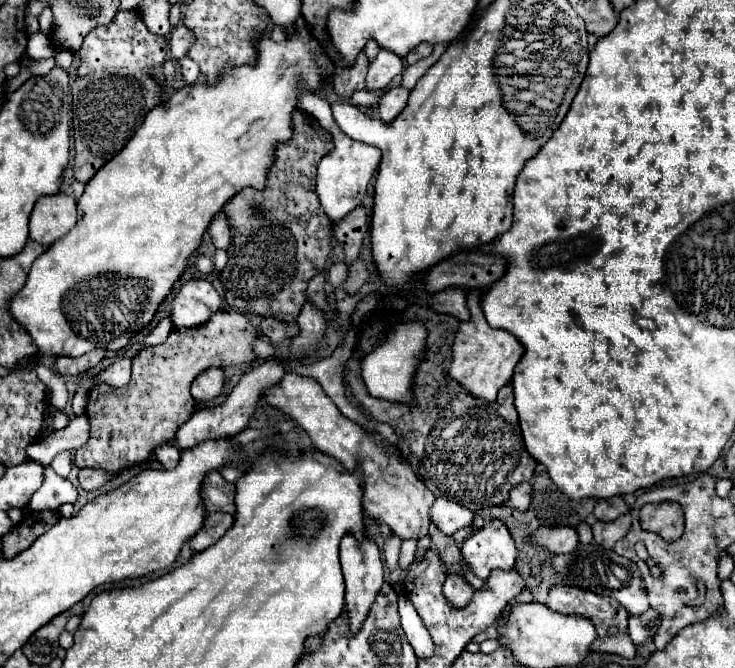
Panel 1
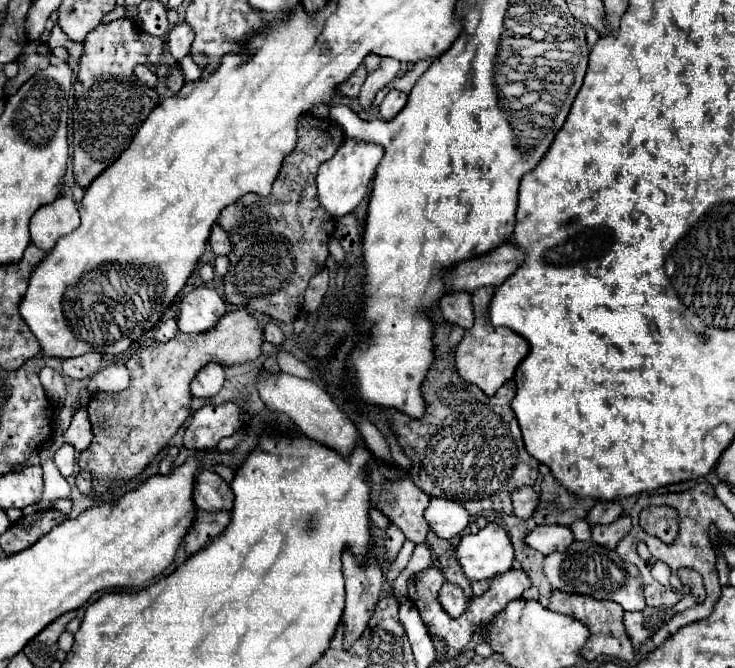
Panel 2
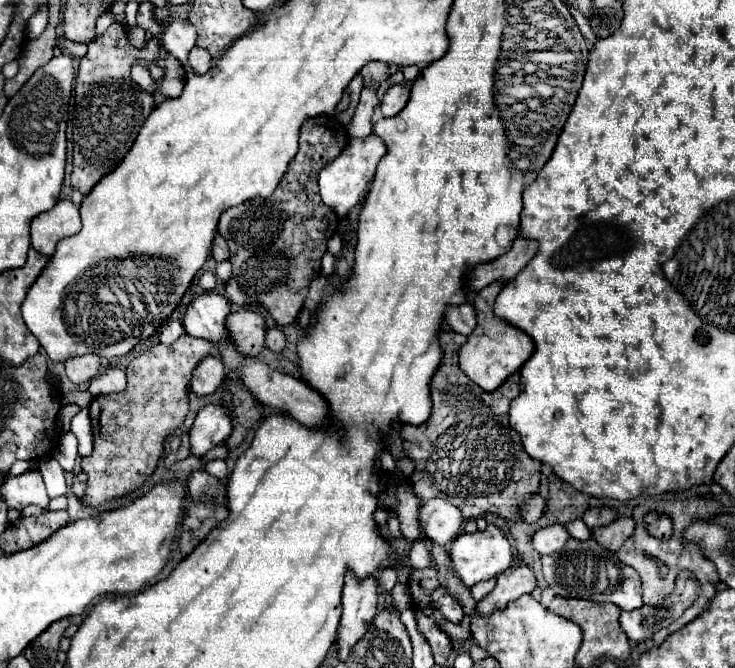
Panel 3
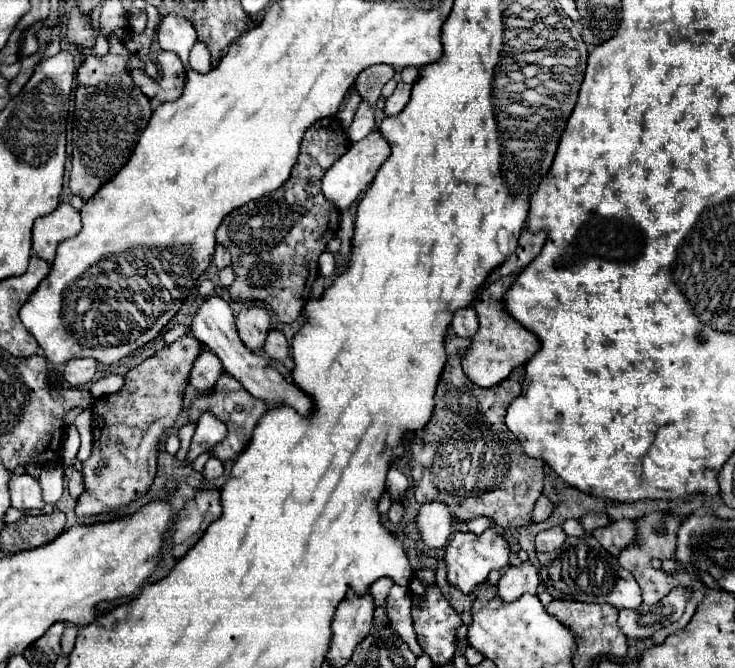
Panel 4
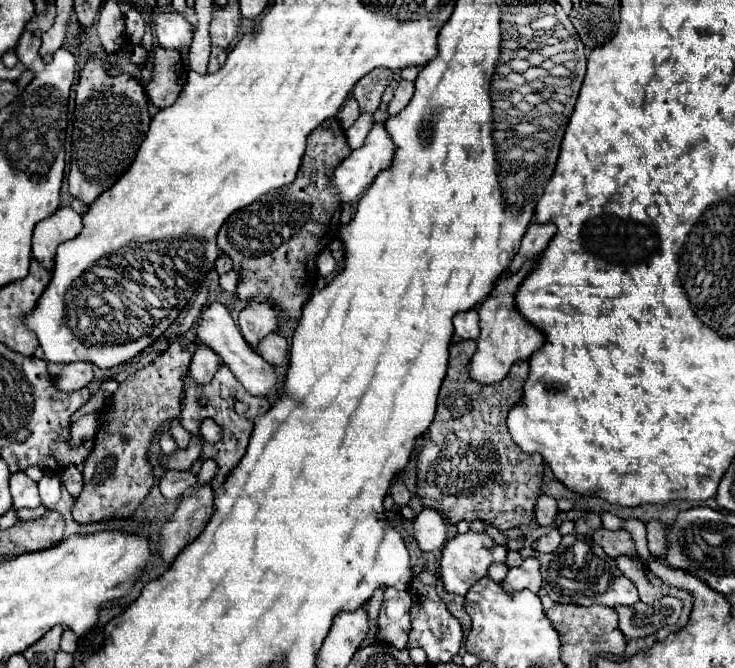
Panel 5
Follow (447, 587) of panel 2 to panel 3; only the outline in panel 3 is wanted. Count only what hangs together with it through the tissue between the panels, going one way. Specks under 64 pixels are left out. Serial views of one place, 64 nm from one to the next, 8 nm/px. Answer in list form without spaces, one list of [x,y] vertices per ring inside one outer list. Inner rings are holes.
[[[440,586],[432,592],[432,606],[438,608],[442,612],[442,616],[448,618],[450,622],[460,622],[464,618],[464,610],[462,610],[458,598],[452,596],[444,586]]]

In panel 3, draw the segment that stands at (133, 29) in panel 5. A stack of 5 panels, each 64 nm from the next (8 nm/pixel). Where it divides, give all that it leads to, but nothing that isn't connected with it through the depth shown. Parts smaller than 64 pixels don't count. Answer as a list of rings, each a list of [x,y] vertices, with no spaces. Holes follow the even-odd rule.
[[[142,2],[140,10],[138,10],[138,20],[136,22],[138,22],[140,28],[144,28],[144,30],[148,30],[152,34],[162,34],[164,24],[160,20],[156,20],[154,10],[156,10],[156,6],[152,2]]]

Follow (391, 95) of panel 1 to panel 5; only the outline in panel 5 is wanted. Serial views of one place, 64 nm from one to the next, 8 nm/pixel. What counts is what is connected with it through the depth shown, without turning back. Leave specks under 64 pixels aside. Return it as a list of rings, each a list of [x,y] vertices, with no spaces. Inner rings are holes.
[[[400,80],[400,82],[398,82],[398,88],[394,90],[394,98],[392,98],[390,104],[388,104],[390,116],[398,114],[398,112],[410,102],[412,94],[414,94],[414,84],[412,84],[412,82],[406,82],[406,80]]]

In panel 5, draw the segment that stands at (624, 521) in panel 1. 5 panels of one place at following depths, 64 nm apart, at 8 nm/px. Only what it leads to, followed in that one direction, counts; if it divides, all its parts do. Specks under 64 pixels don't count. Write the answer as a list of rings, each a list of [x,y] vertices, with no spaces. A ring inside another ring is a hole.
[[[600,528],[594,532],[592,540],[596,544],[600,544],[604,548],[604,552],[612,558],[618,558],[620,554],[630,554],[630,556],[638,556],[636,548],[634,548],[634,540],[630,536],[630,532],[626,532],[624,528],[620,530],[606,530]]]

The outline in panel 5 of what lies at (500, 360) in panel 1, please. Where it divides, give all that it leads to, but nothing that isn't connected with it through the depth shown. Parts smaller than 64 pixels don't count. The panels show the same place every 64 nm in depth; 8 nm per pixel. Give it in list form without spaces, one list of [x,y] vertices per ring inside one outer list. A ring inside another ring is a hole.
[[[530,260],[518,272],[514,272],[510,276],[498,278],[496,284],[494,284],[494,288],[492,288],[492,292],[488,294],[488,298],[478,306],[478,314],[480,314],[480,336],[476,340],[478,348],[476,348],[474,356],[470,358],[468,372],[480,384],[494,384],[494,382],[504,380],[504,376],[510,372],[510,368],[512,368],[514,362],[528,360],[544,344],[542,332],[536,330],[532,324],[528,324],[516,312],[516,306],[514,306],[514,300],[512,300],[518,284],[534,268],[534,264],[536,264],[536,260]]]

